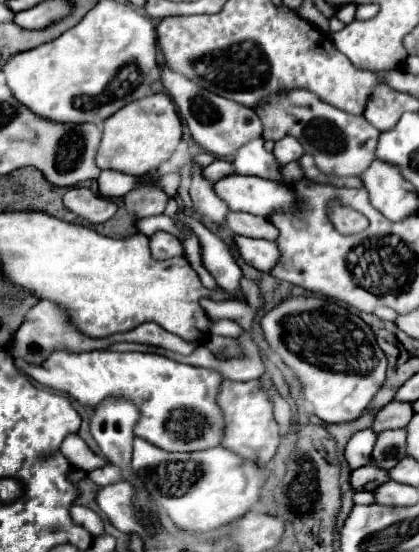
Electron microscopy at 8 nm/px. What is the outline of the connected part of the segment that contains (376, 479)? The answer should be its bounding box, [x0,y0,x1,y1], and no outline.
[350,466,388,492]

